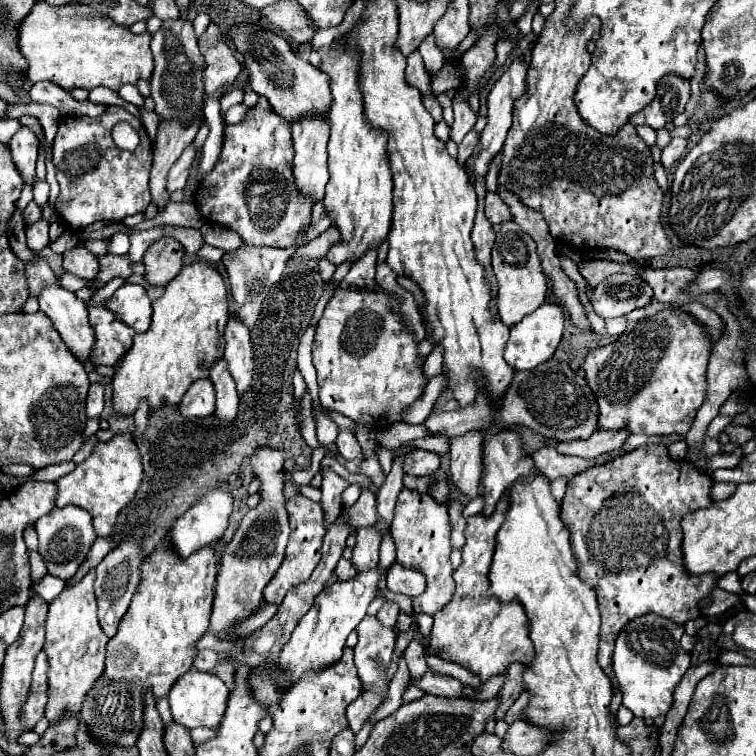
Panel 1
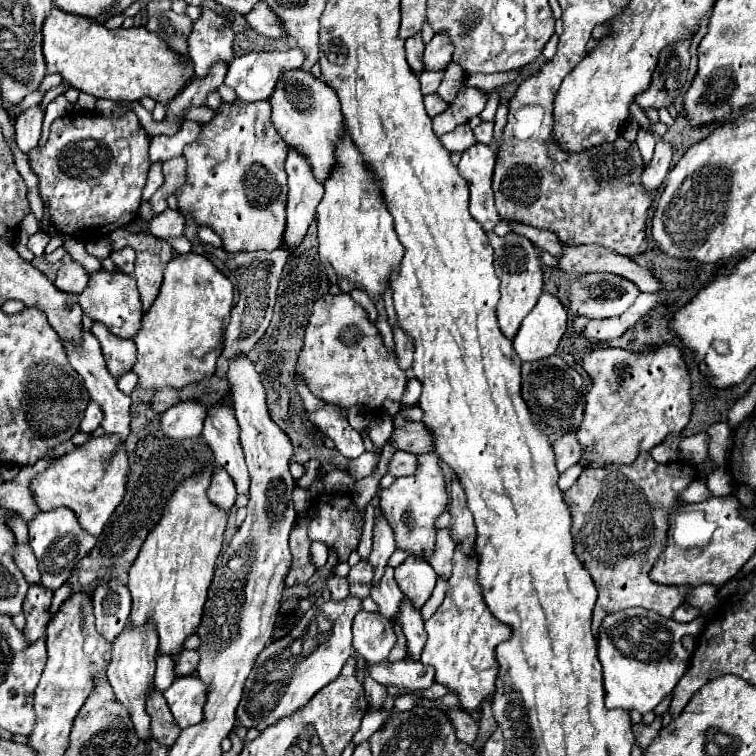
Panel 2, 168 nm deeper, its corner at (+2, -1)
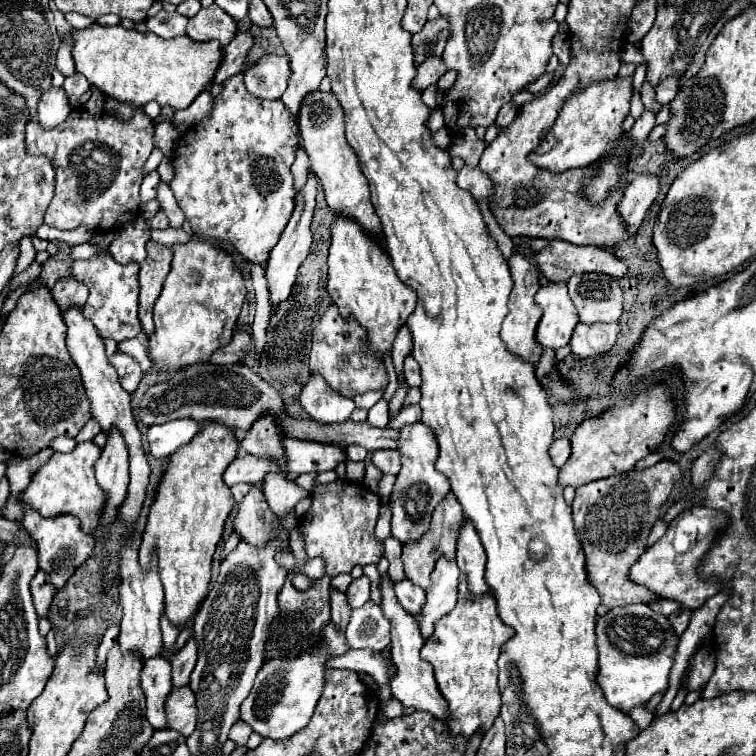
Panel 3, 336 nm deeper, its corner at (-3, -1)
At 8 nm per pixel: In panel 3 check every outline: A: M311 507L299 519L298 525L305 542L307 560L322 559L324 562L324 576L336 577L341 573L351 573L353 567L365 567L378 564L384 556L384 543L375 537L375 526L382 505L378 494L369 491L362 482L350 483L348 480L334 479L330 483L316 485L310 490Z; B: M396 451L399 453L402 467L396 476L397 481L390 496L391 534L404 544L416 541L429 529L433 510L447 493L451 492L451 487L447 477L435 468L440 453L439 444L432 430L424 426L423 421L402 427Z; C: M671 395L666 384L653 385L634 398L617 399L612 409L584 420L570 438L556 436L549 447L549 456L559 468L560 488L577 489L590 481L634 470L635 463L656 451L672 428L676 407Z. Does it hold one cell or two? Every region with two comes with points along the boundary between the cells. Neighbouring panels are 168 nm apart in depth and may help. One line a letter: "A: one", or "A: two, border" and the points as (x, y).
A: one
B: one
C: two, border (570, 438), (569, 457), (559, 468)

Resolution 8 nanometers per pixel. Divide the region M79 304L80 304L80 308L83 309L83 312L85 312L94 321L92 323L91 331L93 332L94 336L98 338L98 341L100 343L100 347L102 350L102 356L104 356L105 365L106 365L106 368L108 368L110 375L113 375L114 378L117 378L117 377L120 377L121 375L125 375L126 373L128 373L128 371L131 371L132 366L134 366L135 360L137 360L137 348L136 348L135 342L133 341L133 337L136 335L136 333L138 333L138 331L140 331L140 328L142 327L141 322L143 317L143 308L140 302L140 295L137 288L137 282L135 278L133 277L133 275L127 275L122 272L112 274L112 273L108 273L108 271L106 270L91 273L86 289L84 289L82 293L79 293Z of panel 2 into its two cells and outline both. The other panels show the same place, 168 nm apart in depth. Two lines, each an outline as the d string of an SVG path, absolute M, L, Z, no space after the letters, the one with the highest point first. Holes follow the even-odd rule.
M106 270L91 273L86 289L79 293L79 304L93 321L106 324L117 337L133 339L142 327L143 308L133 275L122 272L112 274Z
M99 321L92 323L91 331L98 338L110 375L117 378L131 371L137 360L137 348L133 339L117 337L109 331L106 324Z

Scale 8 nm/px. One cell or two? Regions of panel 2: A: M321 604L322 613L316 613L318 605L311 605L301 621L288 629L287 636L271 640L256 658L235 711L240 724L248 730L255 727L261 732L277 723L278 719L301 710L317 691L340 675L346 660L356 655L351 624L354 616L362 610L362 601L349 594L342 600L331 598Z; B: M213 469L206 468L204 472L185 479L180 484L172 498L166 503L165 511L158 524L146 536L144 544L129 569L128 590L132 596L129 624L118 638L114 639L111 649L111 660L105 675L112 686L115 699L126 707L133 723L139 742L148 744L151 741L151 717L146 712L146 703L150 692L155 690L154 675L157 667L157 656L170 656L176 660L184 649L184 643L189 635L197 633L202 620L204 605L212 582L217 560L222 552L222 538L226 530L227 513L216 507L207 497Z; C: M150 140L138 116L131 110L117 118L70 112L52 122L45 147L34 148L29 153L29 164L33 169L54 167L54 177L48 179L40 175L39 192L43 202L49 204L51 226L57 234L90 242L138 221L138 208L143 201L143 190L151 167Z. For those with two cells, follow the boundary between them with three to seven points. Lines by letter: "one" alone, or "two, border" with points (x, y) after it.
A: one
B: two, border (128, 625), (139, 626), (149, 622), (153, 626), (158, 639), (157, 655)
C: one

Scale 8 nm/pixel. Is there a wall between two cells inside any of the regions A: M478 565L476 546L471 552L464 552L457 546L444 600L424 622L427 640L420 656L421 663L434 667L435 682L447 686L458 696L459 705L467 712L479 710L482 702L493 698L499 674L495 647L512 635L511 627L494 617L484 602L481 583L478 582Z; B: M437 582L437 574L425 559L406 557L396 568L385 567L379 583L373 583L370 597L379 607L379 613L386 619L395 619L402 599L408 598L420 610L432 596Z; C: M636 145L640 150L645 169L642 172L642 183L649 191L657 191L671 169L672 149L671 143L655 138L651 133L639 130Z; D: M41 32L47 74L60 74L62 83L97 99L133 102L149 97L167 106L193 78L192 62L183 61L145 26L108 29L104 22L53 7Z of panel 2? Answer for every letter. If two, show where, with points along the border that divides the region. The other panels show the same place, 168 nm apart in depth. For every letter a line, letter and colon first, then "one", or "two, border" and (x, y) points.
A: one
B: two, border (394, 568), (393, 578), (404, 596)
C: two, border (658, 138), (654, 143), (652, 157), (647, 165)
D: one

